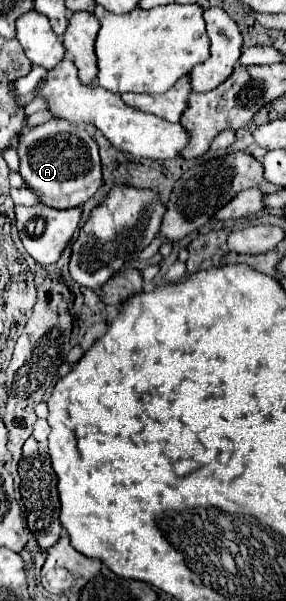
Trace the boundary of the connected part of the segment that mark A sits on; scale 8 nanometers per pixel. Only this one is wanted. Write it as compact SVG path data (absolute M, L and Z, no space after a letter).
M51 119L43 125L27 129L19 139L21 177L27 187L41 197L41 203L53 209L71 209L83 205L101 187L101 159L93 137L63 119Z

